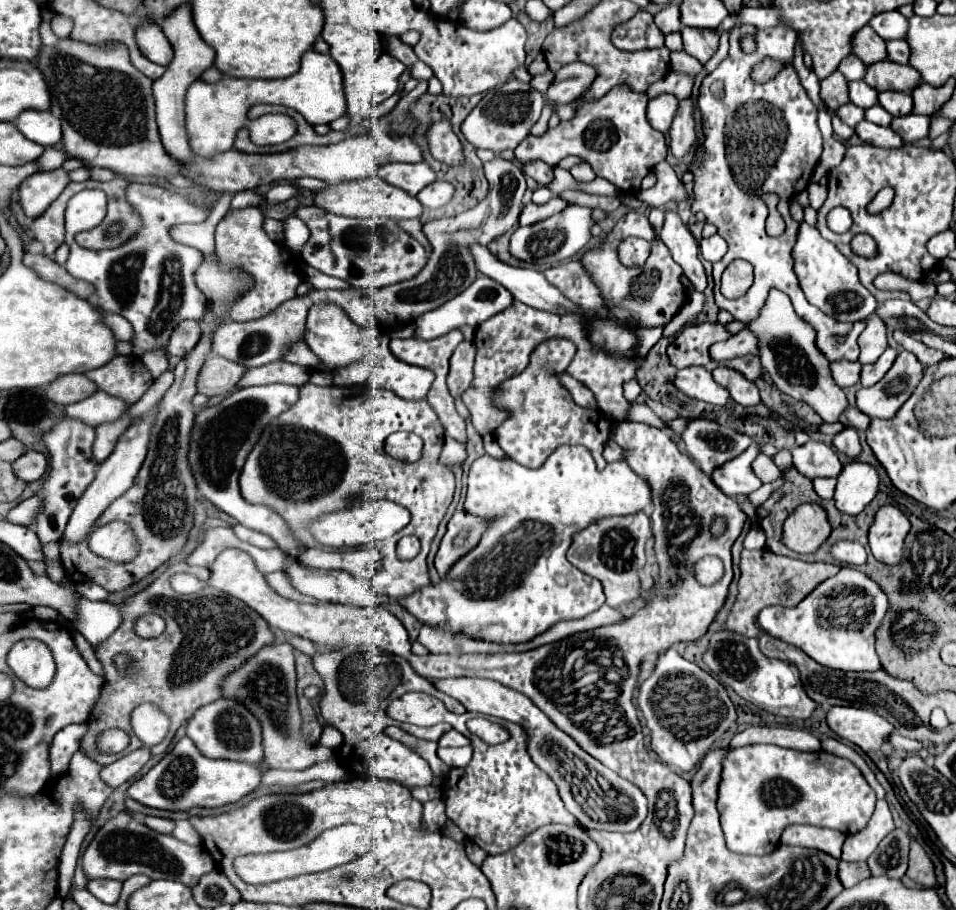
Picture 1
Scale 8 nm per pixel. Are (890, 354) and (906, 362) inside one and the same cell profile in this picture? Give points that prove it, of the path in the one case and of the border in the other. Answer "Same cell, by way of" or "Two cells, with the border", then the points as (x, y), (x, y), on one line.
Two cells, with the border (863, 387), (875, 386), (883, 379), (887, 371), (891, 370), (898, 354)

